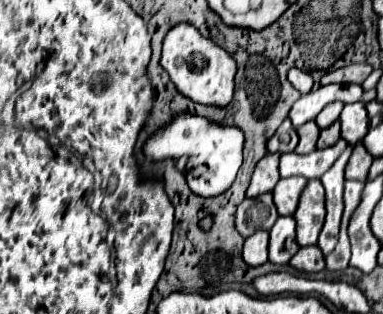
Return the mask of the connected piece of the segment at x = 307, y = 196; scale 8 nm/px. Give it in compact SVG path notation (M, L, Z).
M320 180L308 182L302 196L298 210L294 212L296 218L296 240L300 246L310 246L318 242L318 234L324 224L324 186Z

